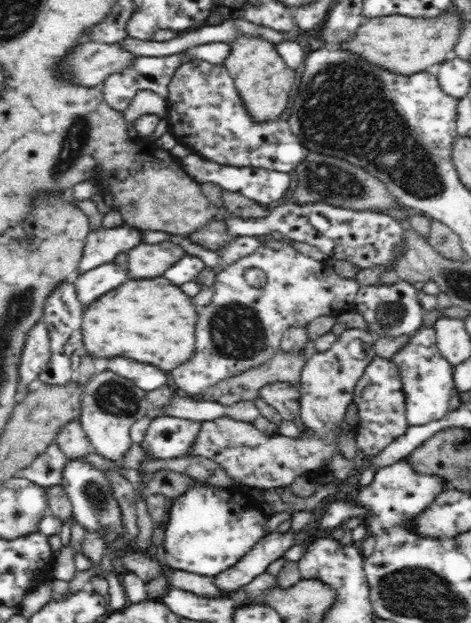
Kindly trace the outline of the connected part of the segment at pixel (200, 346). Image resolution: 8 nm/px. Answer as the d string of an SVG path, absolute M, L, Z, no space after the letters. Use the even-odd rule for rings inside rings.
M264 245L257 248L255 253L239 259L237 263L228 265L216 275L213 280L213 301L211 305L199 309L199 323L195 329L195 355L170 371L173 383L196 398L217 382L233 378L245 373L252 367L265 363L281 351L282 335L291 325L308 325L308 322L321 315L336 316L340 313L354 311L354 299L359 291L356 279L345 279L335 274L331 267L322 268L315 259L295 250L291 245L284 245L279 250L273 250ZM257 268L267 277L263 287L249 285L243 278L245 269Z

